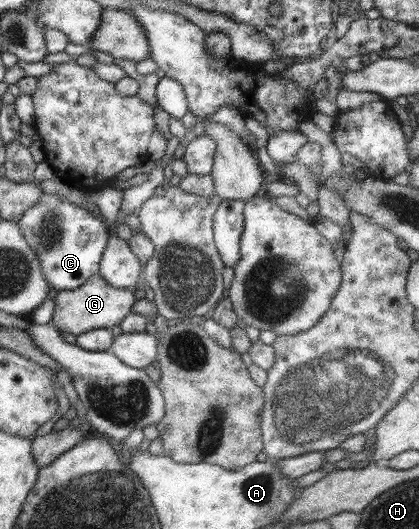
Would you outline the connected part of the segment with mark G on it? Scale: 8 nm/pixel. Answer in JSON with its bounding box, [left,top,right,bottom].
[50,273,136,336]

